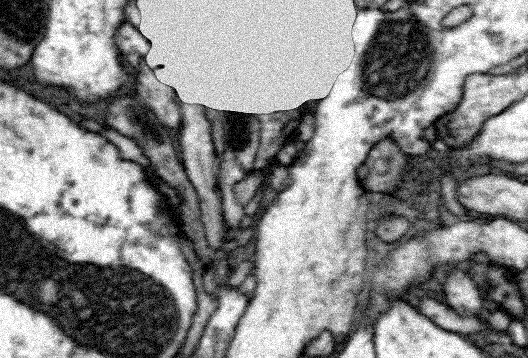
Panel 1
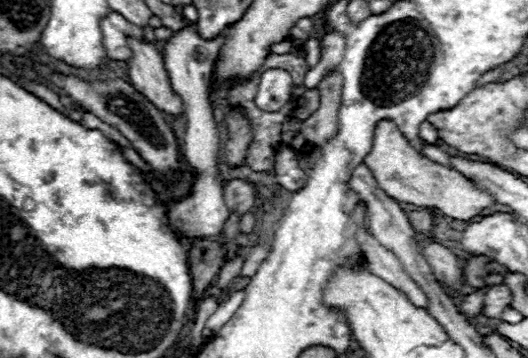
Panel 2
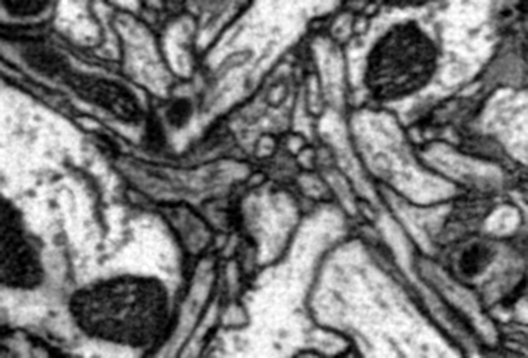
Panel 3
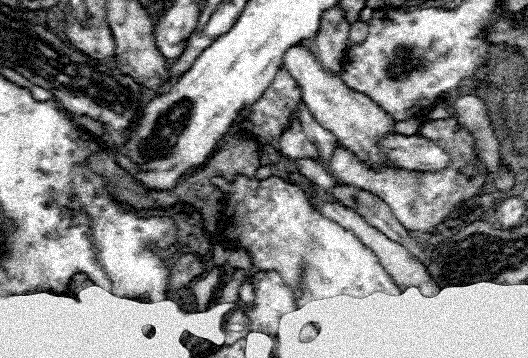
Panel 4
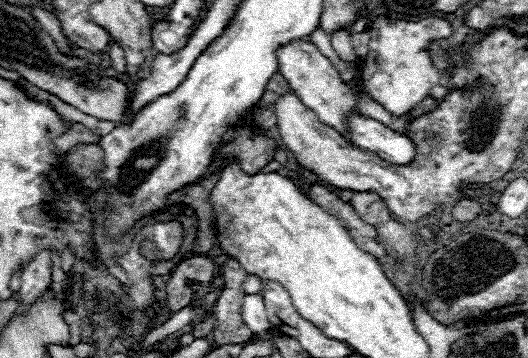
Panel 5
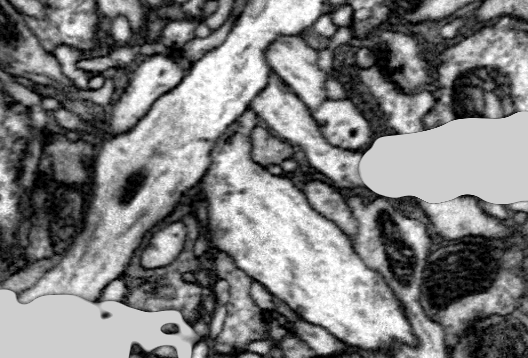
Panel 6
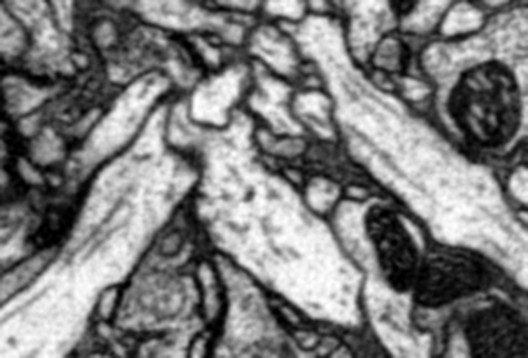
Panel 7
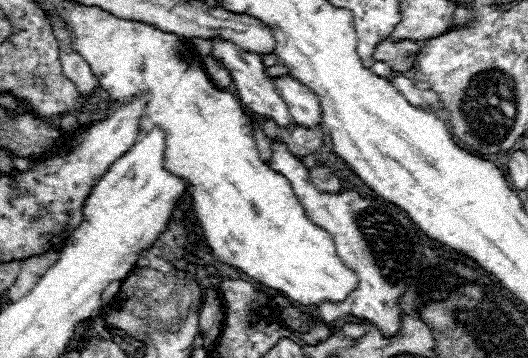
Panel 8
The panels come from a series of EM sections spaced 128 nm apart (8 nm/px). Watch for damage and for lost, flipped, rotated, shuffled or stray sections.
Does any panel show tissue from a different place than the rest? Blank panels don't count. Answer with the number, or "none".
none

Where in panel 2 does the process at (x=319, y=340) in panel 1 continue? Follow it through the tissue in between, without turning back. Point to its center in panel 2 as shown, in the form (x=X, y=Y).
(x=315, y=357)

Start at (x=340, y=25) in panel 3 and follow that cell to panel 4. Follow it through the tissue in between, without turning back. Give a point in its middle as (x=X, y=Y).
(x=353, y=2)

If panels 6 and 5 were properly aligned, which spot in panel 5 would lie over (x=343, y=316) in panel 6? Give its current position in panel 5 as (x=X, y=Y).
(x=343, y=316)

